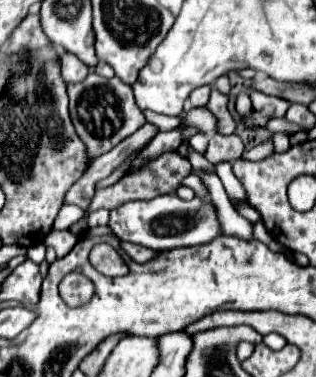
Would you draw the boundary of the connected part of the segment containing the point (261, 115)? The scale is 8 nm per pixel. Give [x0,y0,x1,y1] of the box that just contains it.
[250,91,290,127]

